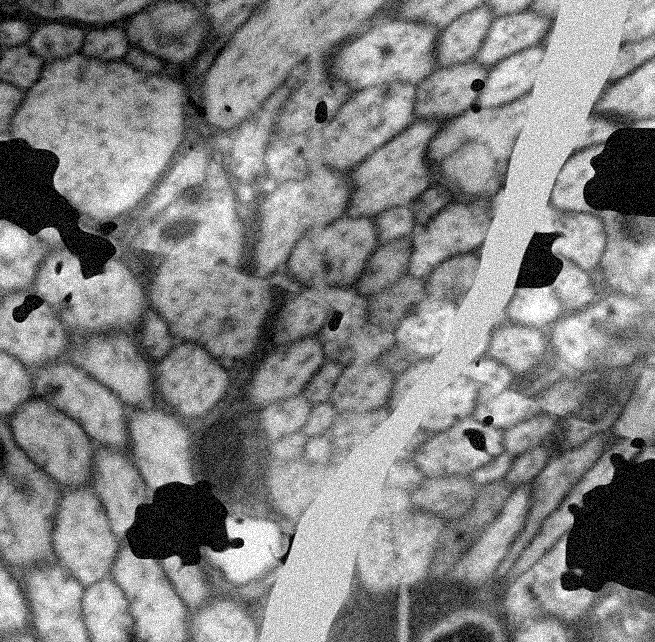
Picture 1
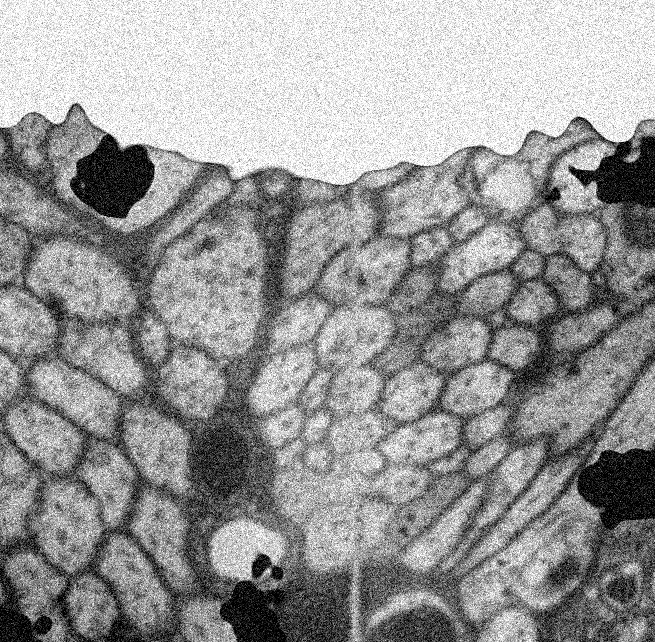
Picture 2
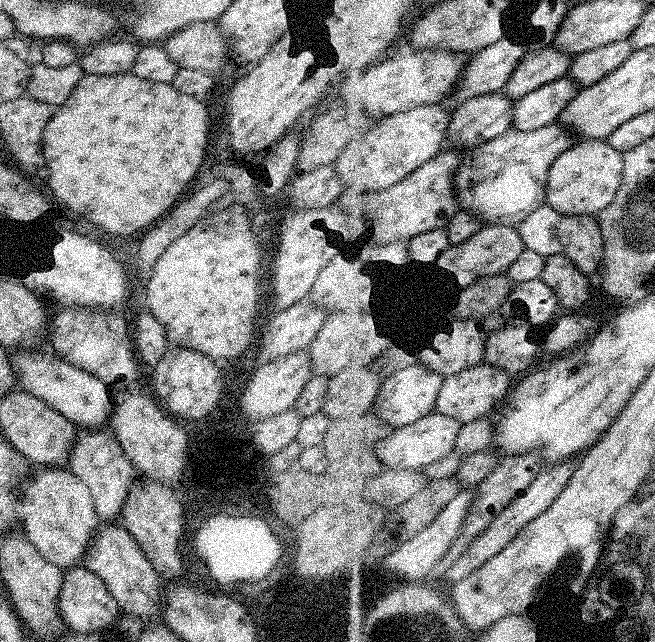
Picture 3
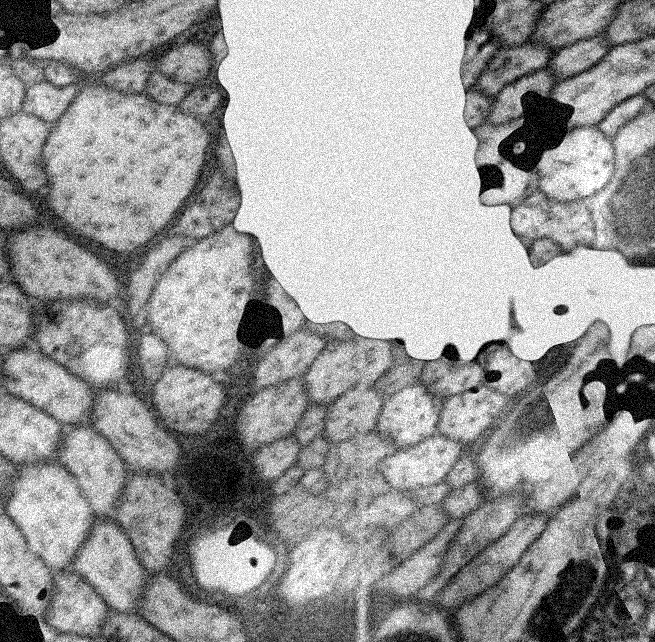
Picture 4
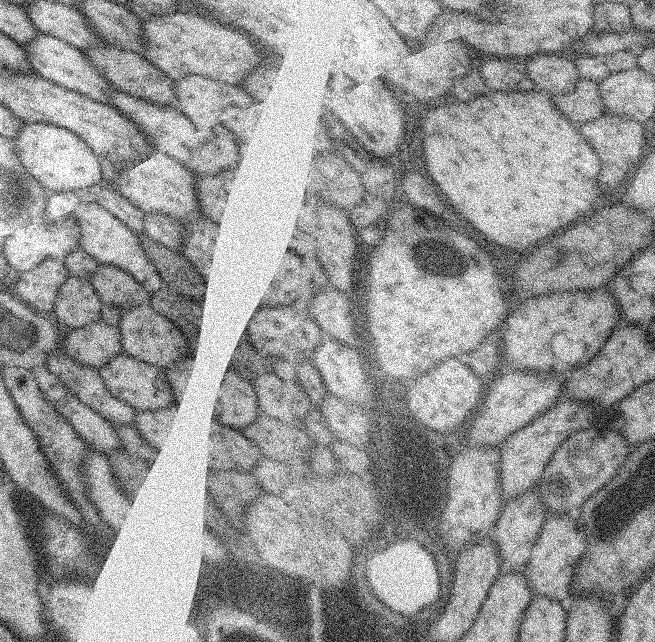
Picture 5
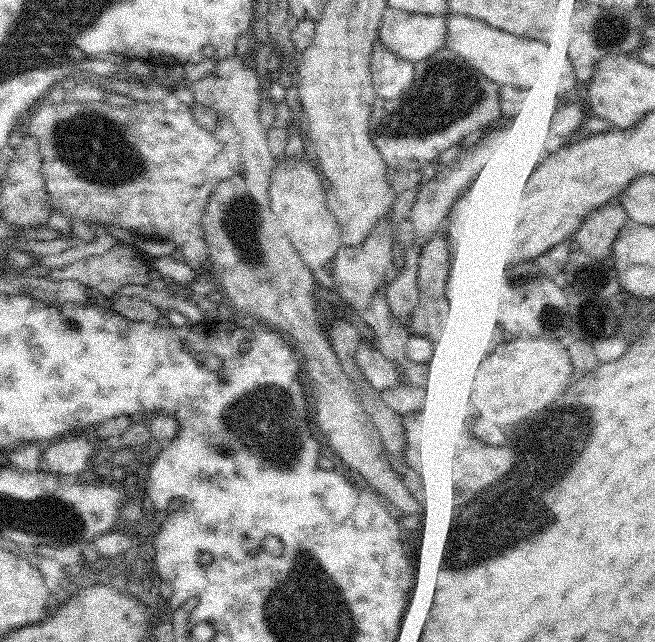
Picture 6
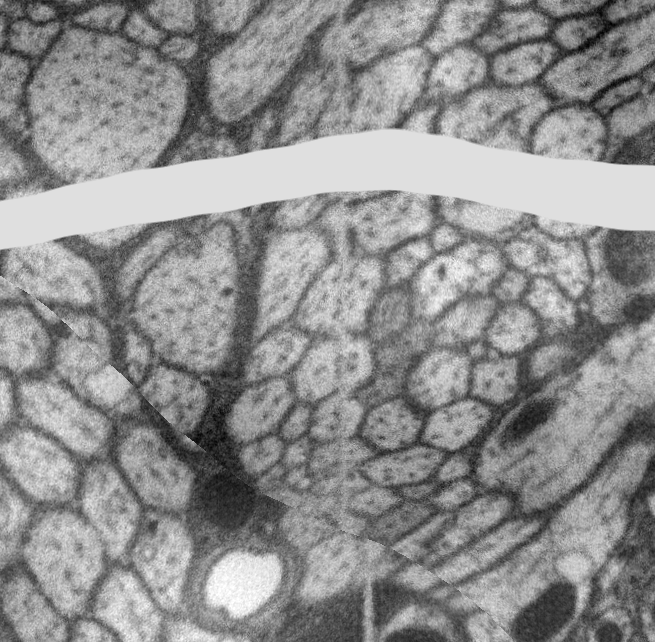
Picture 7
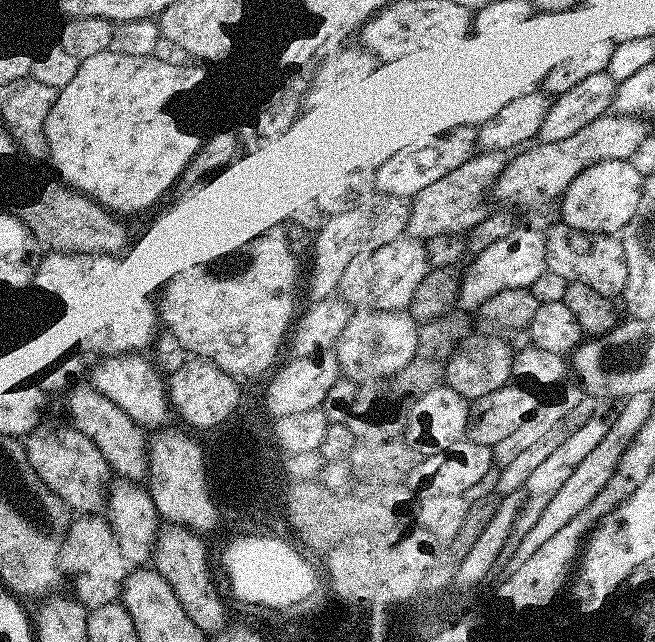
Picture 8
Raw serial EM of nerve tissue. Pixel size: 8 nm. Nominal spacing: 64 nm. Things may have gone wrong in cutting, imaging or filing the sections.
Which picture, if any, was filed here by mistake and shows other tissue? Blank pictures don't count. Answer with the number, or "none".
6

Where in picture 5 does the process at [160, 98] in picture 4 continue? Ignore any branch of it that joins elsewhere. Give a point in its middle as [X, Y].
[510, 76]

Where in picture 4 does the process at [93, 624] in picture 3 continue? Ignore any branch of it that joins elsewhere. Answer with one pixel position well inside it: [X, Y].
[75, 609]

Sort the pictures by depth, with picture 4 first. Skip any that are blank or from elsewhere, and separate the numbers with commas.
4, 7, 3, 2, 1, 8, 5

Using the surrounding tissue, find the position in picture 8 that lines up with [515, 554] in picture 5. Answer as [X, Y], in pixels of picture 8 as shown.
[144, 558]

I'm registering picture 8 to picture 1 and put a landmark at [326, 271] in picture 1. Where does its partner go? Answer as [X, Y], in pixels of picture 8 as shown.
[371, 301]

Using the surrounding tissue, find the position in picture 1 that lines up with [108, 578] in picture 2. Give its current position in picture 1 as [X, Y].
[117, 580]

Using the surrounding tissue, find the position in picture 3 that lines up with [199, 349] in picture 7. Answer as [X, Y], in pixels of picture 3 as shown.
[211, 333]

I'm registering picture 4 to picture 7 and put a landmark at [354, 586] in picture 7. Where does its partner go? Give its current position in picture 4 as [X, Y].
[348, 588]

